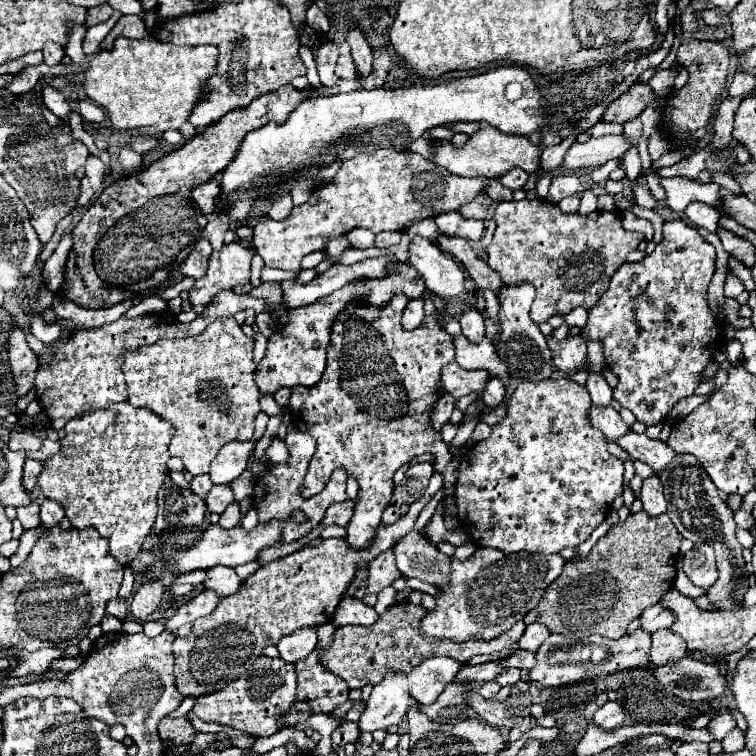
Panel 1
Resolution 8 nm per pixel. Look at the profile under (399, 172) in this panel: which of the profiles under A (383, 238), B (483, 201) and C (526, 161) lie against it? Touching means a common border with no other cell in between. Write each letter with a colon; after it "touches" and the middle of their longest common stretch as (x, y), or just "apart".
A: touches (388, 230)
B: touches (469, 201)
C: touches (456, 174)

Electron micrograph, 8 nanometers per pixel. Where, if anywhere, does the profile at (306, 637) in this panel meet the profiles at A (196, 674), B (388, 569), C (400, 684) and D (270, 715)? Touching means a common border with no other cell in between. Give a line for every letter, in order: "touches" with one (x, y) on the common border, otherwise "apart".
A: touches (294, 632)
B: apart
C: apart
D: touches (286, 661)

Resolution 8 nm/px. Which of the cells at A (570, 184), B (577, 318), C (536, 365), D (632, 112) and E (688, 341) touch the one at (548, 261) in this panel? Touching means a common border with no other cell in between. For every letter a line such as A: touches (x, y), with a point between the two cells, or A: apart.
A: touches (552, 202)
B: touches (576, 308)
C: touches (533, 299)
D: apart
E: touches (607, 287)

